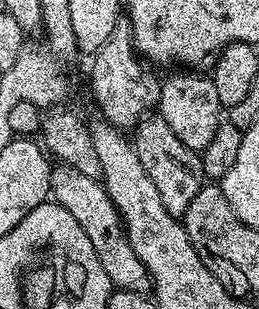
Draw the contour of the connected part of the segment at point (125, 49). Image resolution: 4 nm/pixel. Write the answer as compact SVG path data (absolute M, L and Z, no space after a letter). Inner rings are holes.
M121 18L109 34L109 42L93 53L91 64L91 96L99 107L98 115L120 130L134 129L159 103L160 77L150 72L135 50L131 39L131 22ZM147 67L147 68L143 68ZM151 108L151 109L150 109Z

